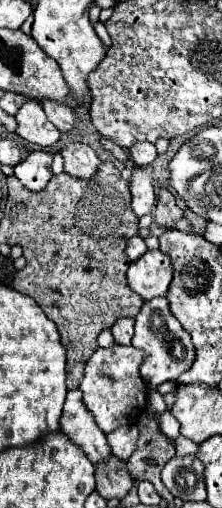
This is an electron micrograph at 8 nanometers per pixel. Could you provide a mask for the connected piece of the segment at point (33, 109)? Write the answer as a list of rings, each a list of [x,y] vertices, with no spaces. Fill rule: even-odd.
[[[26,99],[24,105],[20,107],[20,111],[16,113],[16,121],[18,121],[16,133],[22,139],[26,139],[28,143],[48,147],[60,139],[60,131],[48,121],[48,117],[38,101]]]

